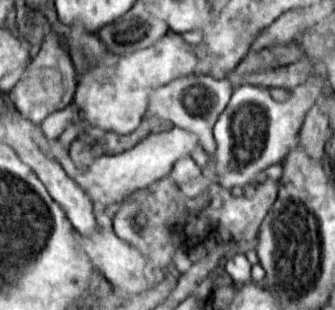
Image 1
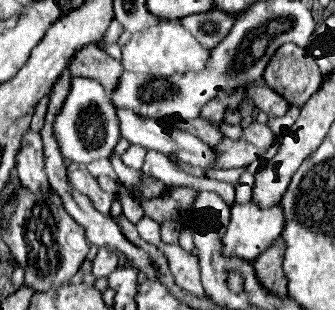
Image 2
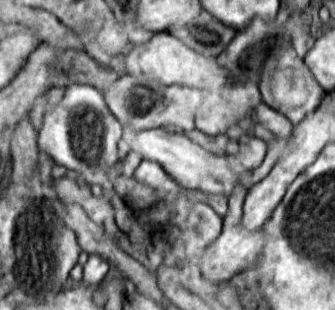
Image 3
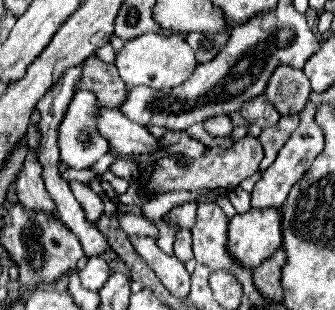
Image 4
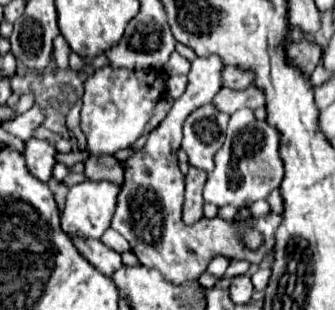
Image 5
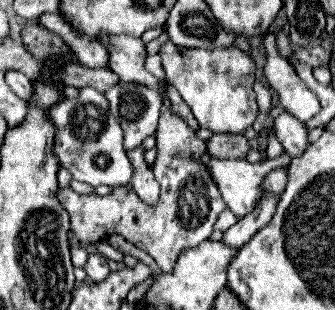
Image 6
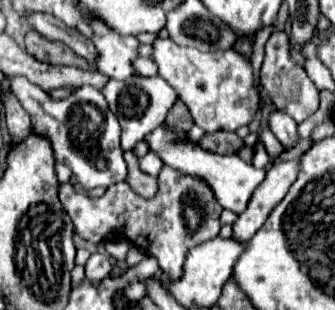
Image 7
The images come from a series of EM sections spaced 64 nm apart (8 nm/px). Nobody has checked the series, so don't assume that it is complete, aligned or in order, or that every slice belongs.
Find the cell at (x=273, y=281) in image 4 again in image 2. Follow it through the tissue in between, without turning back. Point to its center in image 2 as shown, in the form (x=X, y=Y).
(x=269, y=265)

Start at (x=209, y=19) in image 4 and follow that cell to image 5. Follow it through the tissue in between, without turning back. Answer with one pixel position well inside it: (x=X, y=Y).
(x=306, y=302)

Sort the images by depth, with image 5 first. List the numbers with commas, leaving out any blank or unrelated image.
5, 6, 7, 1, 3, 2, 4

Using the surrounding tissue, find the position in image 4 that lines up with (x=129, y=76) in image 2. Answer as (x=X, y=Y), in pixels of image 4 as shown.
(x=126, y=85)

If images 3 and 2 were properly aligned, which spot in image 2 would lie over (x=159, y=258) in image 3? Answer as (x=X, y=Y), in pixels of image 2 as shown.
(x=168, y=247)

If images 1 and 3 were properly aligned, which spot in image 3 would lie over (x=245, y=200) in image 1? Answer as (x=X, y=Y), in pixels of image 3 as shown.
(x=89, y=200)

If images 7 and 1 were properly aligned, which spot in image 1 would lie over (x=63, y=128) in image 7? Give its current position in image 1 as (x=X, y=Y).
(x=271, y=128)

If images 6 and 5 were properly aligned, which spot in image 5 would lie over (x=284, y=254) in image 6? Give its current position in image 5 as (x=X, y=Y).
(x=53, y=273)

